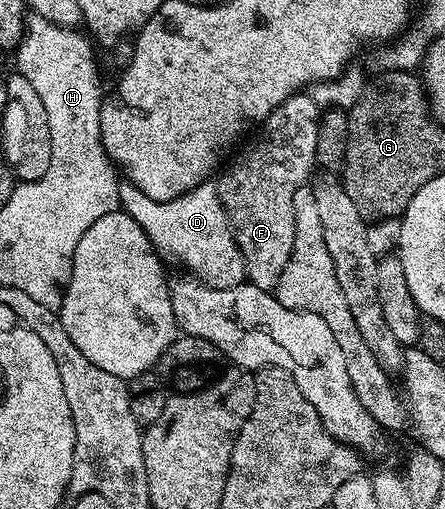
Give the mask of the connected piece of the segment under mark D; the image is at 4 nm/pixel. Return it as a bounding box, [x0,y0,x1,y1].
[118,181,246,290]

